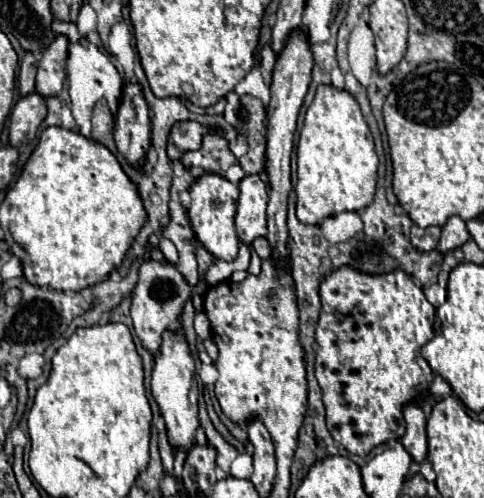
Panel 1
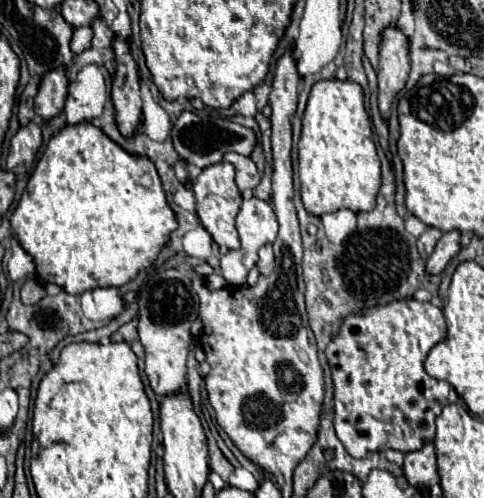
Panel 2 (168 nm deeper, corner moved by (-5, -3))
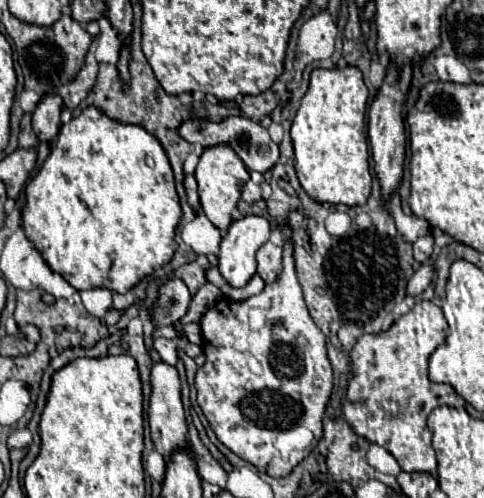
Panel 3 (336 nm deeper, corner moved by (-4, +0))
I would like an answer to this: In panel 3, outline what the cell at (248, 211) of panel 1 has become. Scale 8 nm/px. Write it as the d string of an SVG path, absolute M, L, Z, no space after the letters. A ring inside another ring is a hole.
M264 216L234 220L222 238L218 268L230 286L244 286L256 272L256 252L270 240L270 222Z

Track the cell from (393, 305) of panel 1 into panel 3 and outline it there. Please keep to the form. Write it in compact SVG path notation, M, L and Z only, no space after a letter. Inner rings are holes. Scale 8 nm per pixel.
M430 300L416 302L410 312L400 316L388 330L382 330L380 334L362 334L352 350L348 352L350 364L352 364L352 378L348 382L348 392L342 406L344 420L352 426L354 434L360 438L366 438L372 444L378 444L386 448L406 472L430 472L436 476L436 454L432 450L432 430L428 428L426 420L428 414L442 404L458 408L459 396L448 384L434 384L428 378L428 358L436 350L438 344L446 340L448 322L442 314L442 308L438 308Z

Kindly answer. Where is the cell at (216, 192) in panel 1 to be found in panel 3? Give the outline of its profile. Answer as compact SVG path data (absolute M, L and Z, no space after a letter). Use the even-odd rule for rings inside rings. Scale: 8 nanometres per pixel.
M212 146L212 148L206 148L204 154L200 156L200 162L196 166L194 176L198 180L200 206L202 206L204 214L206 214L206 218L220 232L226 232L230 222L232 222L232 214L236 210L236 204L240 200L240 188L248 180L248 170L246 170L244 162L234 154L232 148L228 148L228 146Z

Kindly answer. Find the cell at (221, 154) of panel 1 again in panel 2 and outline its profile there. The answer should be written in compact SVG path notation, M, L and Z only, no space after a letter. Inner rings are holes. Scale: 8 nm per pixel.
M227 153L223 161L229 161L231 165L235 165L235 171L237 171L235 181L241 191L245 189L253 191L259 185L259 171L249 157L241 157L239 153Z

